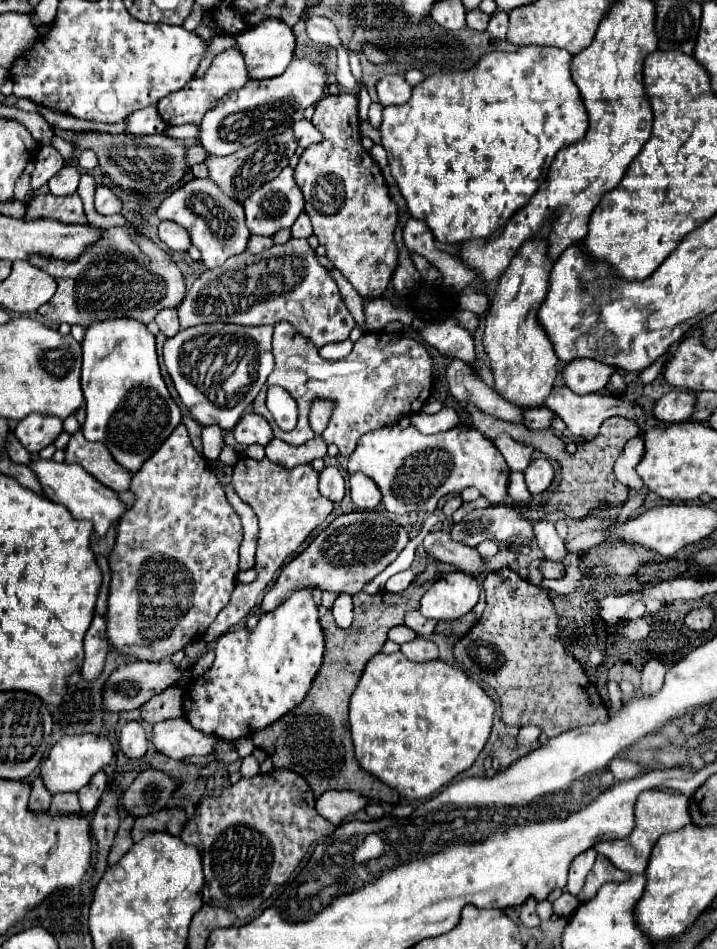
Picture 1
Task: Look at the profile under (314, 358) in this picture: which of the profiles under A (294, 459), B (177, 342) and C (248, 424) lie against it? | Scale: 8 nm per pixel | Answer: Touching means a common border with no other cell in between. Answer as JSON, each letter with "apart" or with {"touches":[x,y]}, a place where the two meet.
{"A":{"touches":[292,444]},"B":{"touches":[273,367]},"C":{"touches":[265,420]}}

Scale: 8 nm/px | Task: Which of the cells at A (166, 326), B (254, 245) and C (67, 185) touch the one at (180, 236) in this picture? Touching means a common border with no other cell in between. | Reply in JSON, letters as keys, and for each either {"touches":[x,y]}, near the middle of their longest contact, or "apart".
{"A":"apart","B":"apart","C":"apart"}

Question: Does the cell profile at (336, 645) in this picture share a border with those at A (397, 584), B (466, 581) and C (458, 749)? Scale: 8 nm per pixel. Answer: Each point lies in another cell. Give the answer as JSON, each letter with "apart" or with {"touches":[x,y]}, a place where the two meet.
{"A":{"touches":[398,592]},"B":{"touches":[421,597]},"C":{"touches":[351,736]}}

